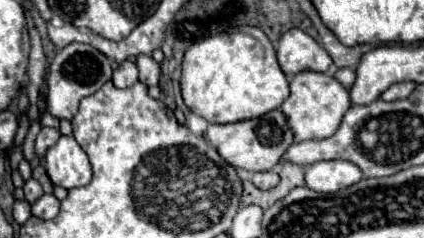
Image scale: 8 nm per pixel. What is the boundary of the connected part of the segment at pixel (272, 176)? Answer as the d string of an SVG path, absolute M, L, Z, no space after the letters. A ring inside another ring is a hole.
M275 169L271 171L261 171L261 173L253 173L253 183L259 187L259 189L271 189L279 183L279 175Z

